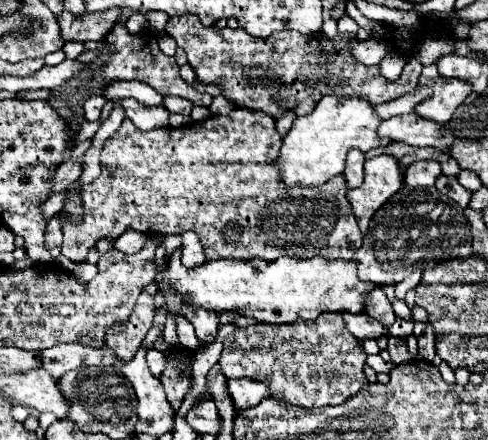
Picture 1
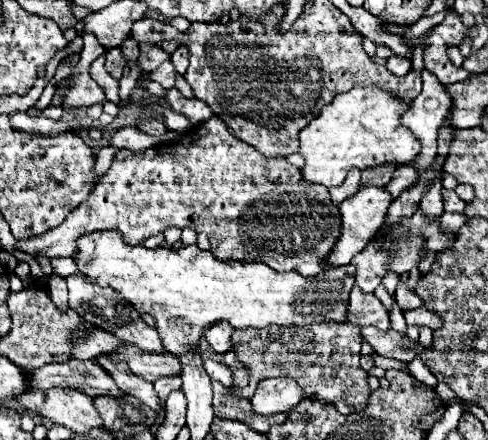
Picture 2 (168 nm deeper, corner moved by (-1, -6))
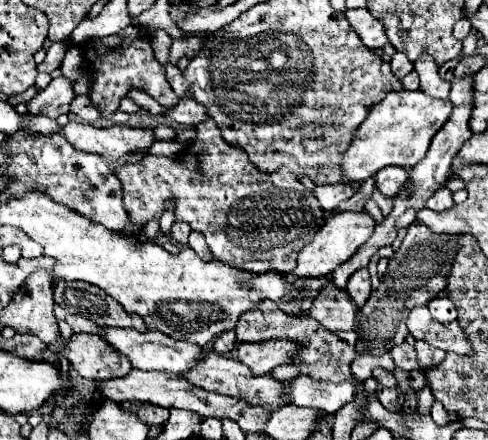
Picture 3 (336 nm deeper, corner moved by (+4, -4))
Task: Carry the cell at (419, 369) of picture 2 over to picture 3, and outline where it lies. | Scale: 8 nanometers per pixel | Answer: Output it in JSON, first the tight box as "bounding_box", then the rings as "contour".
{"bounding_box":[418,388,434,414],"contour":[[[424,388],[418,392],[418,414],[430,414],[430,406],[434,402],[434,396],[430,388]]]}

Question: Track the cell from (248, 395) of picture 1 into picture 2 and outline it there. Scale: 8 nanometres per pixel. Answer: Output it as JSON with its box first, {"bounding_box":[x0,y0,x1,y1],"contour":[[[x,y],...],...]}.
{"bounding_box":[251,378,305,416],"contour":[[[265,378],[259,382],[251,398],[251,406],[257,416],[269,416],[293,408],[303,398],[305,394],[293,378]]]}

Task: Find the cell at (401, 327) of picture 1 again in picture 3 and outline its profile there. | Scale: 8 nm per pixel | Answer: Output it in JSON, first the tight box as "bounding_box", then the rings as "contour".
{"bounding_box":[428,298,456,322],"contour":[[[434,298],[430,304],[428,304],[428,310],[430,310],[430,314],[438,320],[438,322],[452,322],[452,320],[456,320],[456,308],[454,308],[454,304],[452,304],[452,300],[450,298]]]}

